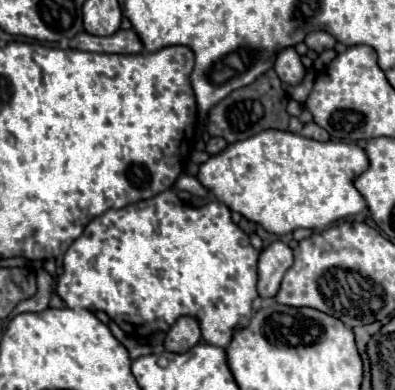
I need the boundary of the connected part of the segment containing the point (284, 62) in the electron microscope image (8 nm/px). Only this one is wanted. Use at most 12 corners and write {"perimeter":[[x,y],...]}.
{"perimeter":[[294,48],[278,54],[276,74],[290,86],[302,84],[306,68]]}

